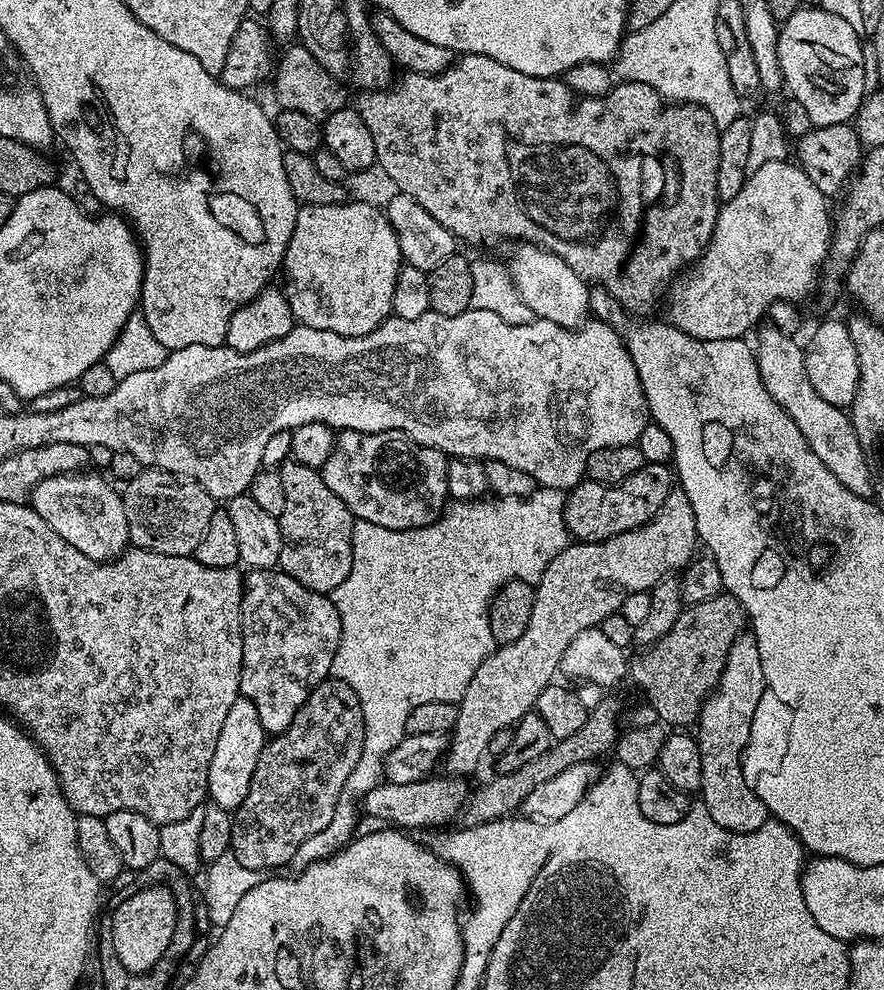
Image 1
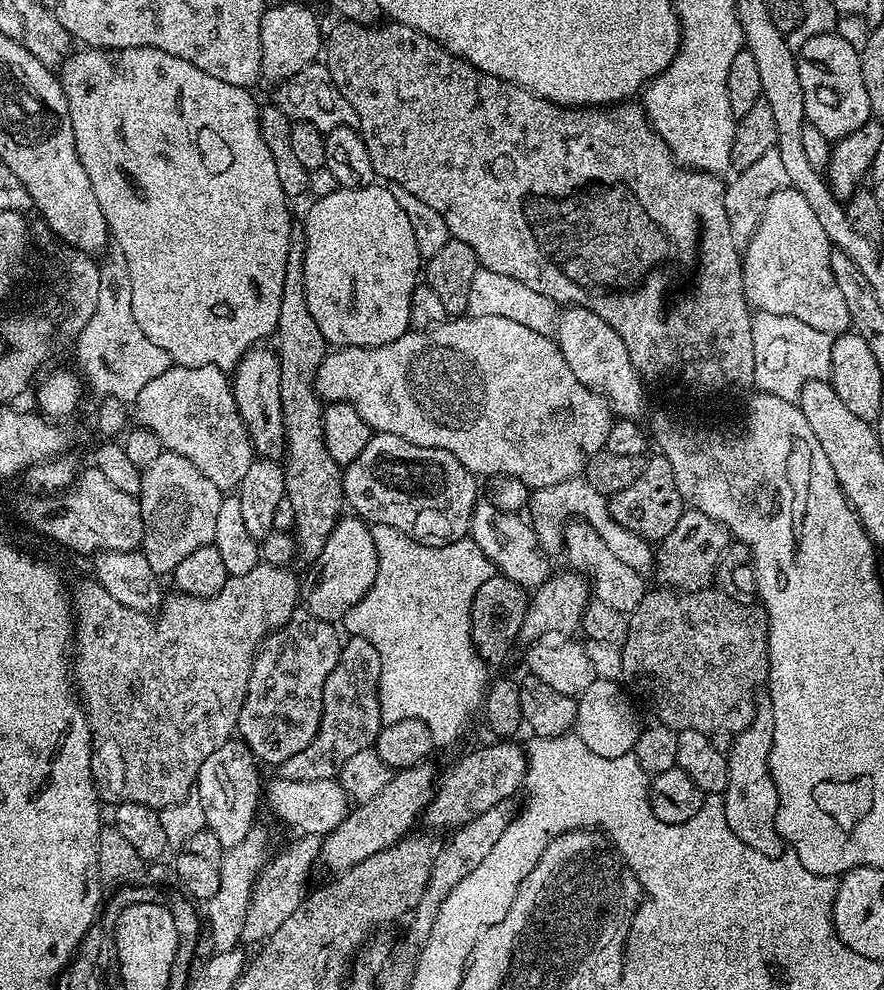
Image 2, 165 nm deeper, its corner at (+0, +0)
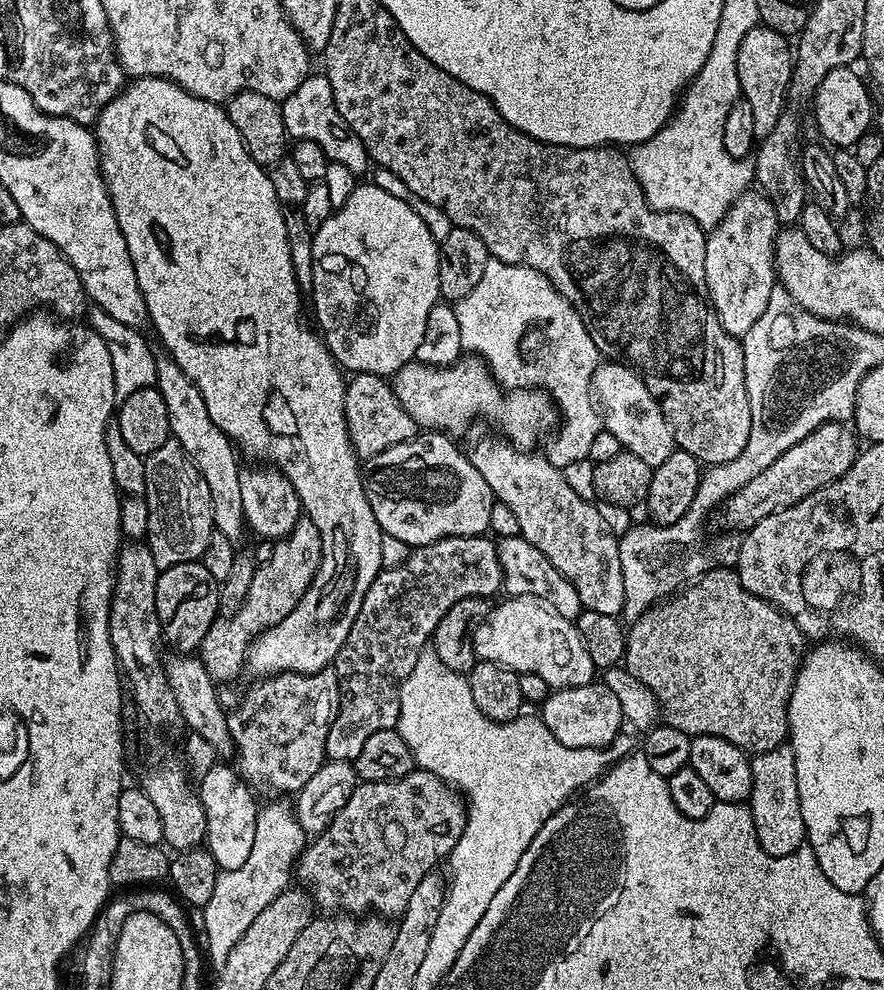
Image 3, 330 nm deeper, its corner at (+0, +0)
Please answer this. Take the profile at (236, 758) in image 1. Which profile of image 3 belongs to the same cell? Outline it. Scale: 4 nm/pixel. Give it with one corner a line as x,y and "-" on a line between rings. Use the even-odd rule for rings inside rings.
217,762
210,770
206,770
204,776
199,777
198,791
208,831
206,847
221,872
236,870
245,865
253,849
258,804
252,801
251,790
239,771
235,767
227,768
224,762

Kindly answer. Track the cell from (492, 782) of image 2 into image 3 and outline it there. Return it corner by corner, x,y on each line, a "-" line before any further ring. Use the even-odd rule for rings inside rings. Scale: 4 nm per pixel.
416,768
410,774
406,774
397,780
360,782
357,783
356,788
350,794
350,798
346,798
346,806
342,806
342,810
332,816
331,820
324,825
320,835
315,837
301,852
300,859
296,861
294,876
306,889
308,895
311,896
313,905
317,909
324,908
320,910
325,913
375,914
385,918
399,918
403,916
406,910
406,902
410,902
414,889
418,887
418,882
422,882
422,878
433,875
439,869
436,867
439,864
443,865
447,861
458,842
458,838
462,838
462,830
466,830
467,825
468,810
463,795
453,788
451,784
447,784
445,780
440,780
434,774
427,772
425,768

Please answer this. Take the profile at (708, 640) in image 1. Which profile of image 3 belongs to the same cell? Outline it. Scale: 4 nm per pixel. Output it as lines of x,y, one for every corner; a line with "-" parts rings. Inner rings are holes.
712,568
704,572
691,584
680,589
675,596
651,607
639,620
635,621
627,629
626,650
624,651
623,667
642,686
646,686
654,694
654,698
660,704
663,723
674,726
674,730
682,730
687,736
713,736
714,738
726,738
726,742
734,742
743,752
755,754
774,750
780,744
788,740
788,703
796,676
800,672
800,665
804,663
806,655
806,637
804,632
784,612
779,612
770,602
750,594
746,586
738,578
735,569

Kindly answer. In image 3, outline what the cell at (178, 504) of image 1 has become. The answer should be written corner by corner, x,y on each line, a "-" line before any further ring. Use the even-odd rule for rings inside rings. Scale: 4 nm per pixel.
168,439
154,454
144,461
146,466
146,494
143,499
149,506
149,528
146,543
154,562
160,569
179,563
199,561
214,531
210,486
182,450
177,440

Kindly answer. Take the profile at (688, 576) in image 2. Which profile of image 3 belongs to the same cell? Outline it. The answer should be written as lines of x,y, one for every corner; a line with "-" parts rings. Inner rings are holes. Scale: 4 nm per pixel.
833,422
818,426
802,442
790,446
777,458
758,478
750,478
742,490
738,490
733,496
728,497
719,509
720,520
725,524
725,529
747,530
753,528
762,518
766,518
775,512
781,512
784,508
793,508
798,502
802,502
814,490
842,478
846,470
852,468
852,463
858,455
856,448
858,436
847,423

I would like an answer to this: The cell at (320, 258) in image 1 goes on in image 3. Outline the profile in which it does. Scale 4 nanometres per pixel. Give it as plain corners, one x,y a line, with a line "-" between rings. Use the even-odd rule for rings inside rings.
371,182
357,183
353,193
346,198
345,204
332,211
330,218
326,218
326,222
322,222
322,226
314,229
312,249
314,250
314,282
312,283
310,299
312,299
313,306
316,307
316,320
320,323
319,335
322,337
324,345
330,350
330,354
335,358
337,365
348,374
365,372
388,378
402,366
413,363
416,360
418,345
426,334
426,317
441,299
440,283
438,282
440,245
434,238
434,234
430,234
430,230
426,230
426,222
422,222
422,218
418,218
418,214
414,214
408,201
394,198
394,194
386,194
386,190
382,190
377,184

